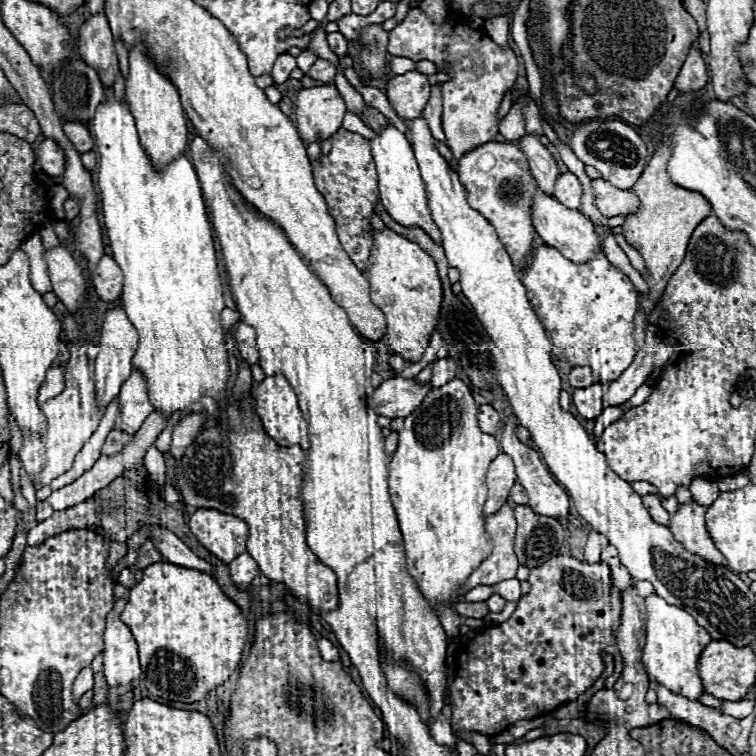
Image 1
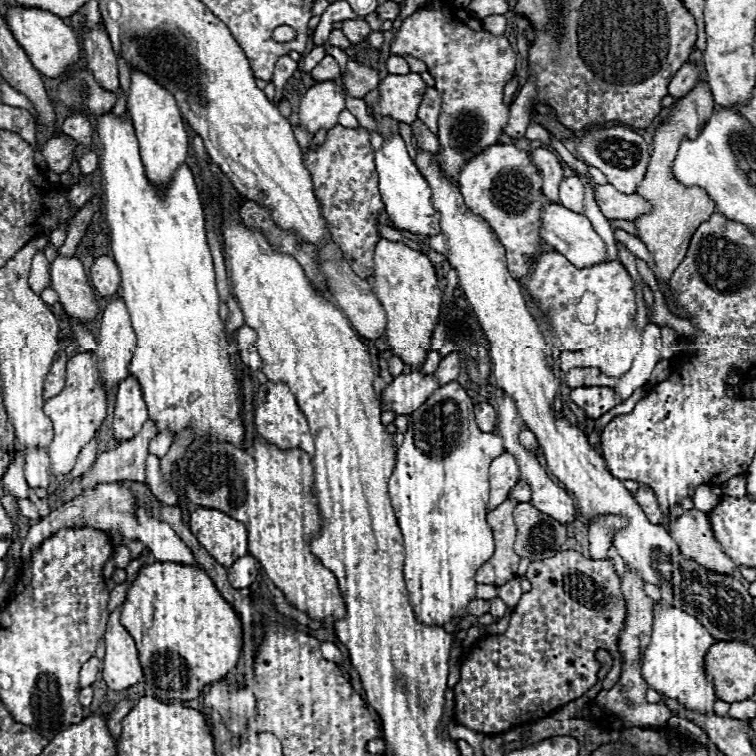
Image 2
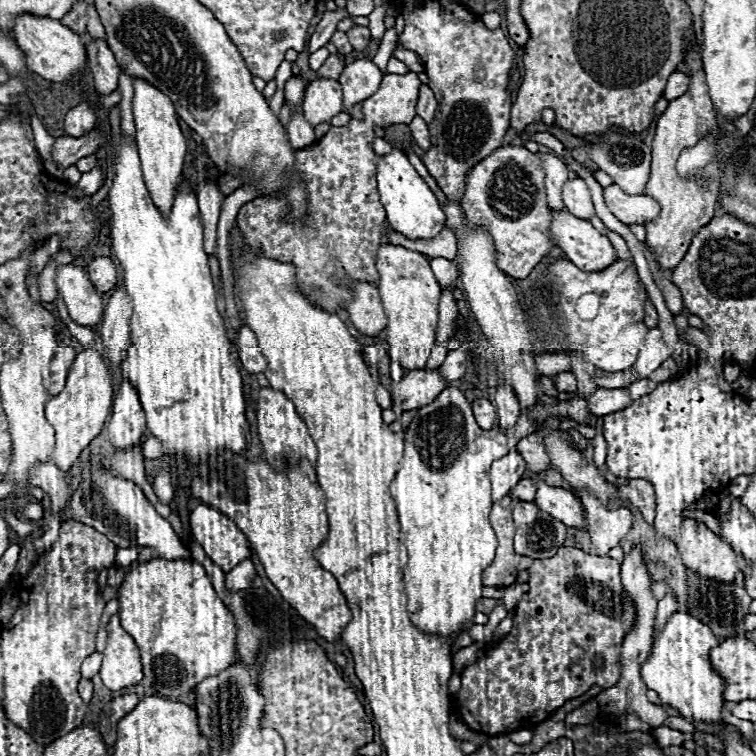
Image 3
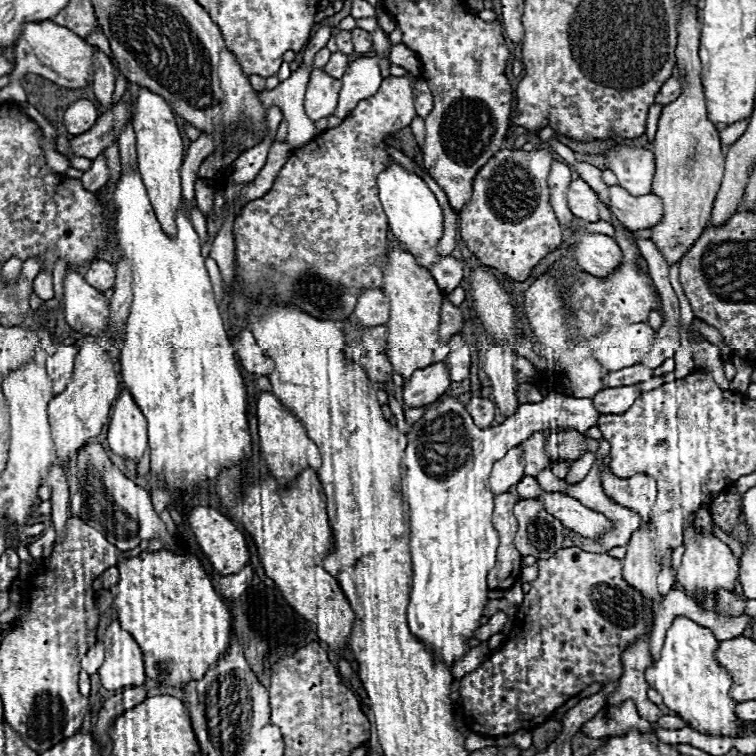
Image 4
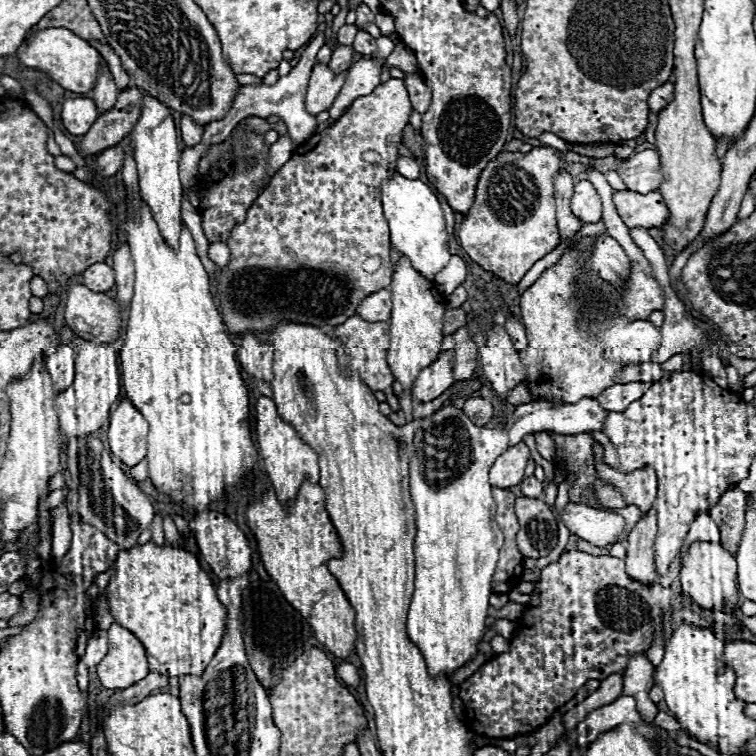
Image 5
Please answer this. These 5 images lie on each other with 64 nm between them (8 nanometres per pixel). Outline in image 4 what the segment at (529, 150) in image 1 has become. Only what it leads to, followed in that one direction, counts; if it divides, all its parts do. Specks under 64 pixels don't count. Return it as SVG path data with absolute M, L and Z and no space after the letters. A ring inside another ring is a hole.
M554 160L552 162L552 168L550 168L550 176L548 176L548 188L550 188L550 204L558 216L558 222L562 226L568 226L572 224L574 216L572 212L568 210L568 202L566 202L566 190L568 190L568 184L570 184L570 178L572 172L570 168L564 164L564 162L558 162Z

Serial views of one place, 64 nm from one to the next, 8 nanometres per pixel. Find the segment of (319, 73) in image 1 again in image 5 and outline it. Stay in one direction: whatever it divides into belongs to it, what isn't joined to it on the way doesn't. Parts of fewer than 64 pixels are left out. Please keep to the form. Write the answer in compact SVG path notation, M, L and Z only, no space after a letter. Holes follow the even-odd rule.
M338 46L338 48L332 52L332 60L330 60L328 68L330 68L334 74L340 74L340 72L348 70L350 64L352 64L352 52L354 52L354 50L348 48L348 46Z

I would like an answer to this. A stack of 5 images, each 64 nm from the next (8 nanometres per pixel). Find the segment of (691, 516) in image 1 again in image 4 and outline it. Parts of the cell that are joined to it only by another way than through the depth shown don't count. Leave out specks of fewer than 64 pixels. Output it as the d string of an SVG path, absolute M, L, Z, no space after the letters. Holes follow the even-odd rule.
M688 524L686 532L684 532L684 558L678 568L678 580L684 584L684 588L688 592L700 594L700 590L704 590L706 594L710 594L710 592L718 592L720 588L734 590L738 570L740 570L738 558L732 554L728 544L724 544L722 540L718 540L714 536L704 536L704 534L696 532L696 528L692 524Z

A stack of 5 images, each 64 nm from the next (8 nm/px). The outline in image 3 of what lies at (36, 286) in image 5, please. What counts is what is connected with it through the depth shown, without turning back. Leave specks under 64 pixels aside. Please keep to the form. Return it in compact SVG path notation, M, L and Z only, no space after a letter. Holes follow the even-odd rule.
M52 256L40 274L40 300L42 302L54 302L58 296L56 286L54 286L54 274L56 274L56 260Z

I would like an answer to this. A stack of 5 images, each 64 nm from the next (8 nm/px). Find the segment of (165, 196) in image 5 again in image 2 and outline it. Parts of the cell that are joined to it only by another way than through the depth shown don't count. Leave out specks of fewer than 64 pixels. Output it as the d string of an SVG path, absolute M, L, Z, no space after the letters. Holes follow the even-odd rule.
M132 68L130 74L132 74L132 82L128 92L128 114L136 128L142 162L148 178L156 186L166 186L166 182L170 182L176 168L188 158L188 134L184 130L182 114L174 100L174 94L164 86L160 86L156 78L136 68Z

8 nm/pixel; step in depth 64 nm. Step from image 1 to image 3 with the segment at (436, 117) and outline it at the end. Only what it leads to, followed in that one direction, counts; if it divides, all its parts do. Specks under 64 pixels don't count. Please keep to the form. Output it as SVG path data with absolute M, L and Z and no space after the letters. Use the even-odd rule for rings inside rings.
M422 84L420 86L420 98L418 98L418 104L416 104L416 112L426 124L432 124L432 118L436 114L436 106L438 106L438 102L436 102L434 92L426 84Z

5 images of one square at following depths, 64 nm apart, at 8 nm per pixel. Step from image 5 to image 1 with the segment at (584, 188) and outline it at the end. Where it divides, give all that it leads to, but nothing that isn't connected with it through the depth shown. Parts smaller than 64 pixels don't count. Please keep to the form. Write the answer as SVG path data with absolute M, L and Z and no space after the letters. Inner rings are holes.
M562 172L556 178L554 198L568 206L570 210L580 210L580 198L582 198L582 184L572 172Z

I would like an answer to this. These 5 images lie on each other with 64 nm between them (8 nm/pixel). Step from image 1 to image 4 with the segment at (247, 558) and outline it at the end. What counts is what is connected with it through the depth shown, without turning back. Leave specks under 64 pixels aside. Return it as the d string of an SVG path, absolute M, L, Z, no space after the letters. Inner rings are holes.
M246 564L240 572L224 576L218 584L218 590L226 600L238 600L240 594L248 588L250 580L252 580L252 568L250 568L250 564Z

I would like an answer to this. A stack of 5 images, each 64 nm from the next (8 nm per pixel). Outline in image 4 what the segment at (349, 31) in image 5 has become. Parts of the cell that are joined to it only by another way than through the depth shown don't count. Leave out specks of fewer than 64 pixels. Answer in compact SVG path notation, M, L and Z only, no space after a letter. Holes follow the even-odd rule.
M338 32L336 34L336 44L338 44L338 50L344 52L344 54L352 54L354 52L352 40L350 40L350 32Z

